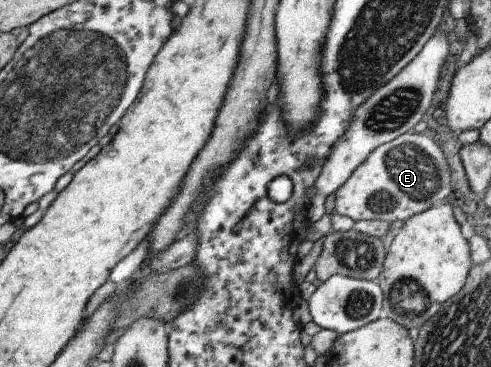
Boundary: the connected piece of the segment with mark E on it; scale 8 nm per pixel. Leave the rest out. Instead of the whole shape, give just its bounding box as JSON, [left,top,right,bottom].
[334,133,450,221]

